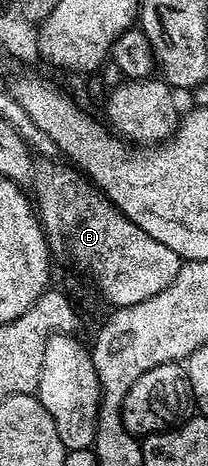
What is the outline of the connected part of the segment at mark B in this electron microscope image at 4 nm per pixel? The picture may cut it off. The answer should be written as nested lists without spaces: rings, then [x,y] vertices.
[[[54,158],[39,159],[32,173],[32,200],[51,253],[83,268],[99,294],[114,308],[136,306],[136,302],[144,302],[144,298],[172,286],[184,263],[182,257],[168,250],[164,242],[156,242],[152,234],[144,234],[69,163],[58,162]]]

